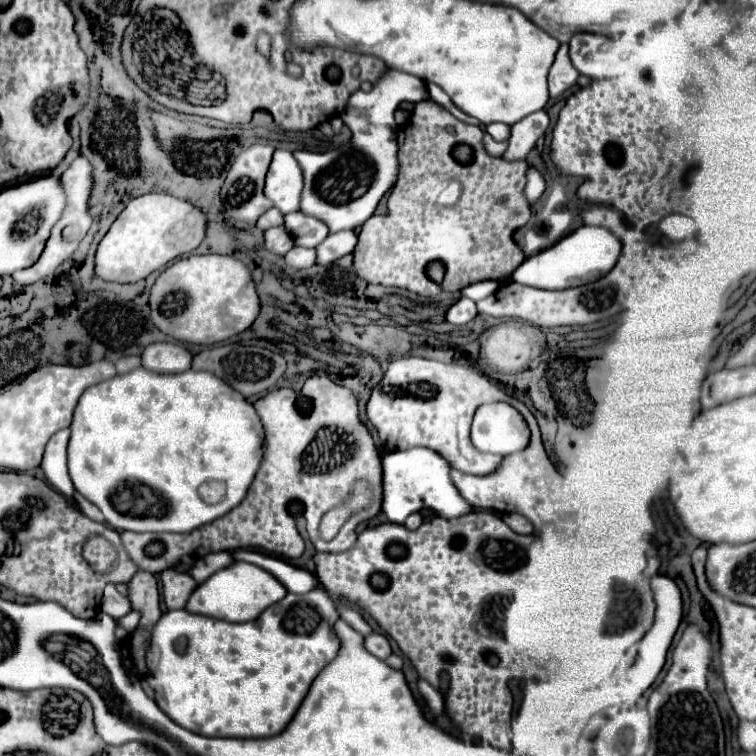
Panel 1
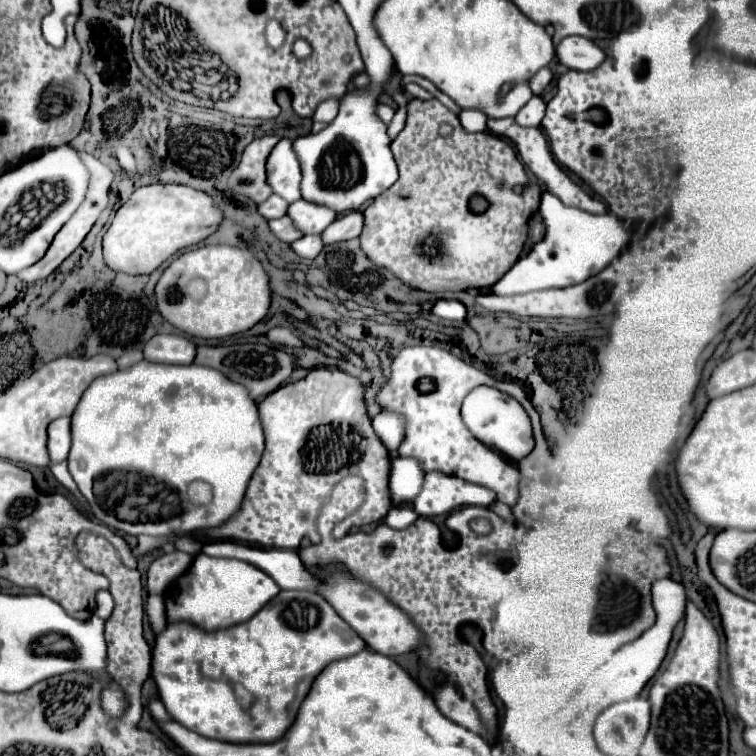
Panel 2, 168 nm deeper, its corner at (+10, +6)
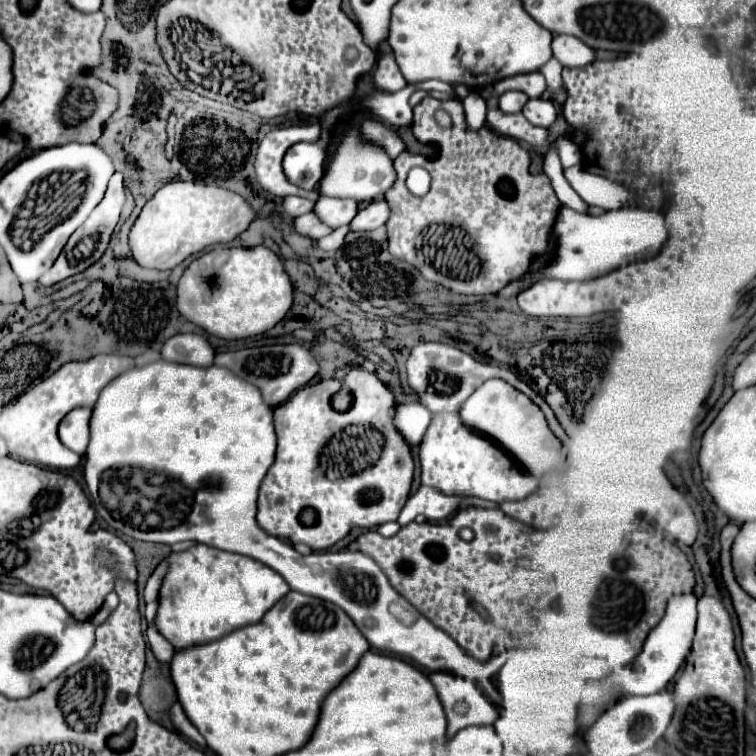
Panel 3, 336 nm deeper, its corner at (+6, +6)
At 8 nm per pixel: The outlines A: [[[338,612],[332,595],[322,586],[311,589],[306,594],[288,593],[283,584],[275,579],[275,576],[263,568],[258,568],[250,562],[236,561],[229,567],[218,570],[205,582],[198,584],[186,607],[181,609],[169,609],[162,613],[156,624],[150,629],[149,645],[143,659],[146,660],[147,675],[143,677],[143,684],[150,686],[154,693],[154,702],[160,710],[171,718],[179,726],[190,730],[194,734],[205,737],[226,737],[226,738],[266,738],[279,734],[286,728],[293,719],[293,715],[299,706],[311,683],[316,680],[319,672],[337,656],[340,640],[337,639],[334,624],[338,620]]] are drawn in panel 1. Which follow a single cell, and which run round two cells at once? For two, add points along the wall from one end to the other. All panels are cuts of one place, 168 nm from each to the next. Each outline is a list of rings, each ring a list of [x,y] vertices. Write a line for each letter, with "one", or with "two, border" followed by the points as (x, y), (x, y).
A: two, border (288, 593), (247, 621), (226, 621), (203, 613), (194, 613), (185, 608)

